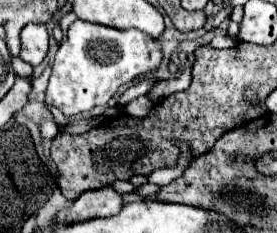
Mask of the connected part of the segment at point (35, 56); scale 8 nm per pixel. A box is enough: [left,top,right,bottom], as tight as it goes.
[19,25,47,67]

